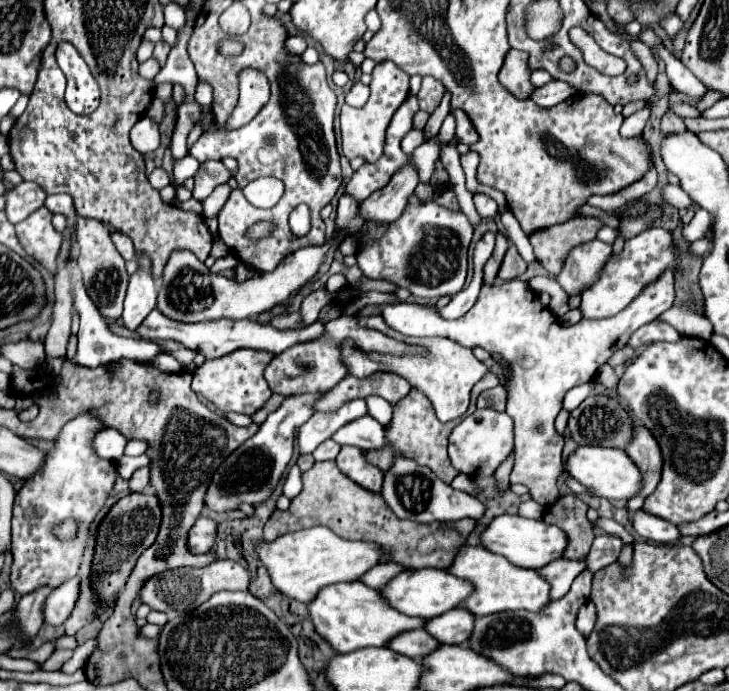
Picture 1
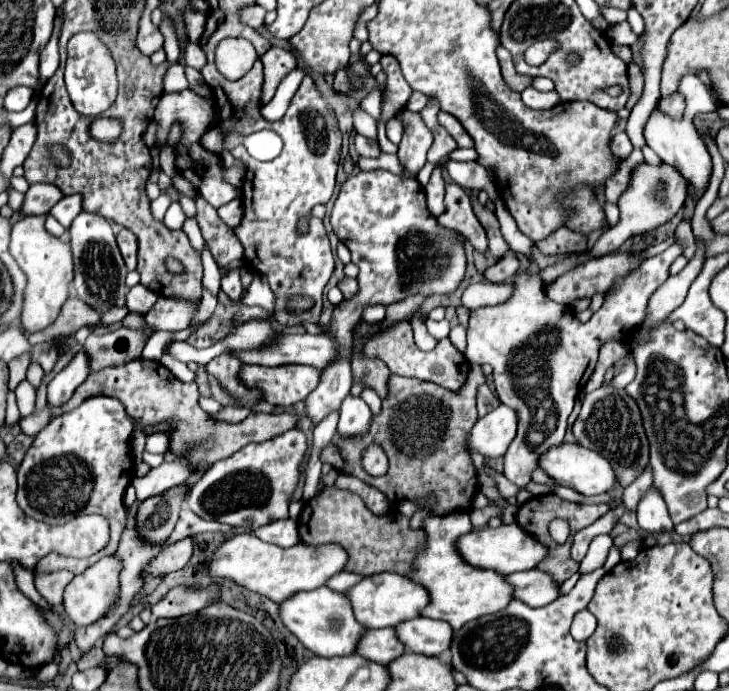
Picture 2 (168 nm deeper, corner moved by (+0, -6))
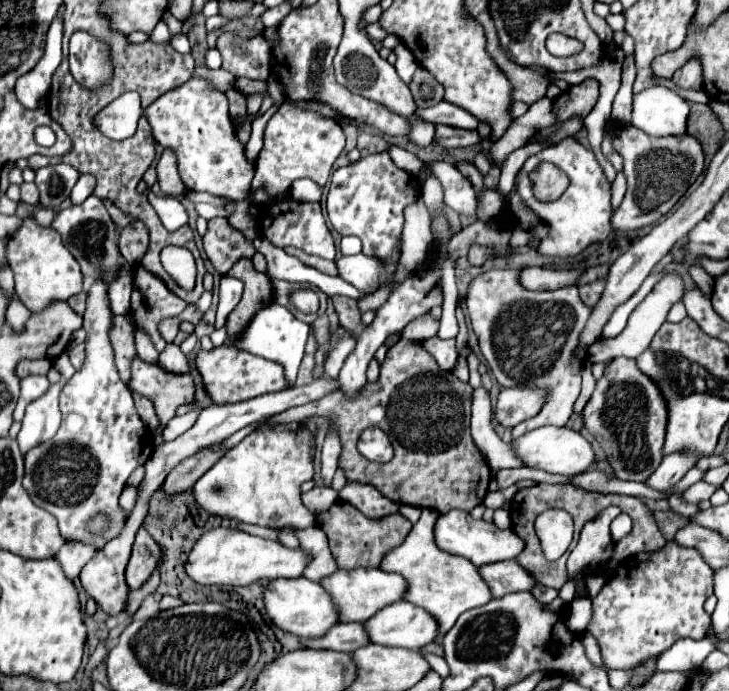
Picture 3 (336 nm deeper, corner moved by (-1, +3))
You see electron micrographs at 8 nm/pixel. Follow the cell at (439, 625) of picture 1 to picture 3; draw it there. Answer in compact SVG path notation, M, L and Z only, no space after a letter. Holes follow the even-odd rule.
M401 600L379 610L365 622L365 630L375 644L421 650L437 638L439 624L427 610Z

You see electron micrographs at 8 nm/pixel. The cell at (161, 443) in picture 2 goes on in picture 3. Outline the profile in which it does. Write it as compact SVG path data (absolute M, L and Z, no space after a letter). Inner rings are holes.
M189 412L189 414L185 414L185 416L175 416L175 418L171 418L171 420L163 426L163 430L161 430L163 440L165 440L165 442L167 442L167 440L175 440L179 434L187 432L187 430L195 424L195 420L197 420L197 412Z

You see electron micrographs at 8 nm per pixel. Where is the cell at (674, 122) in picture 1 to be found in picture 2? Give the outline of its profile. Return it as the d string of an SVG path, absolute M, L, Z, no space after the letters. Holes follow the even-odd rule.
M676 91L676 93L672 93L670 97L662 97L658 105L660 105L660 109L662 109L664 113L668 113L670 117L680 117L680 115L684 113L686 101L684 101L684 97Z

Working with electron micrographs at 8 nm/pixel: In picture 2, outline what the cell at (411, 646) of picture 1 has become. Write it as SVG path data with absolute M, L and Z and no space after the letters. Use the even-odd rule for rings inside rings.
M392 627L386 629L370 629L366 635L362 635L356 651L356 655L364 655L364 659L372 659L376 663L390 663L398 655L404 653L402 643L396 639L396 633Z

